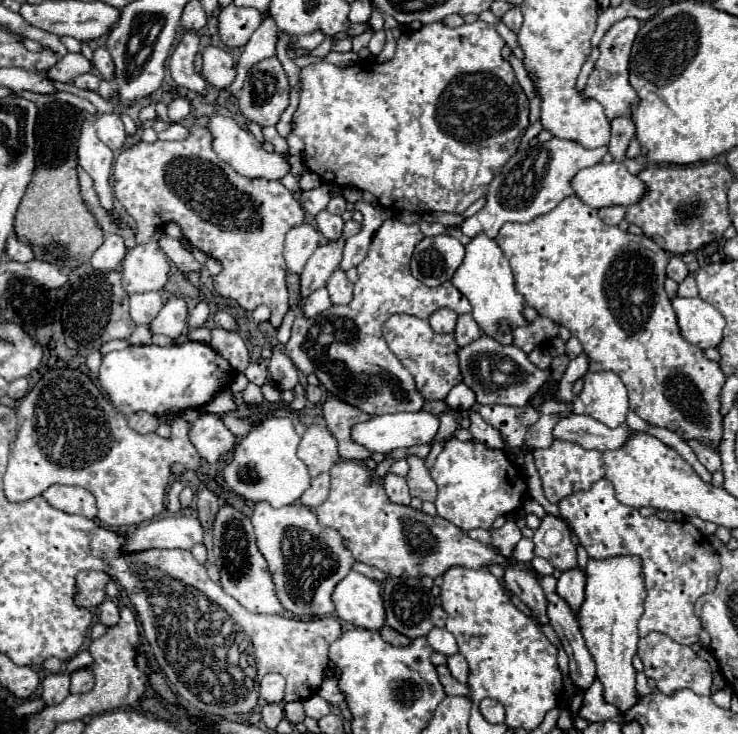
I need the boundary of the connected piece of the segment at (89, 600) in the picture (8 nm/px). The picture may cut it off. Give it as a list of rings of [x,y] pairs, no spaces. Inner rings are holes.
[[[80,571],[76,575],[74,603],[82,609],[92,609],[104,601],[104,585],[110,581],[108,573],[102,571]]]

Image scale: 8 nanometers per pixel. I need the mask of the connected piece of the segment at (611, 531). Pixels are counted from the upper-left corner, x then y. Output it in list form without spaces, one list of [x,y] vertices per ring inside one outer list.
[[[608,479],[596,481],[588,491],[576,491],[568,497],[558,501],[560,517],[570,525],[572,533],[580,539],[580,545],[586,549],[588,557],[592,559],[610,559],[620,555],[636,555],[642,559],[642,575],[646,579],[646,599],[644,599],[644,613],[640,617],[640,635],[646,637],[650,631],[658,631],[668,635],[680,645],[694,645],[698,643],[698,633],[702,625],[694,615],[694,603],[700,595],[714,591],[716,577],[720,573],[718,555],[712,545],[698,533],[698,529],[688,521],[662,521],[654,517],[642,517],[636,509],[622,505],[614,497],[614,487]]]

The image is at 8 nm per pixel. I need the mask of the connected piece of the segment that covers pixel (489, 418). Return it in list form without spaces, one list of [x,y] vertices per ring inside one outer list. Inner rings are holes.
[[[476,405],[474,407],[482,419],[500,431],[502,439],[508,445],[508,459],[516,461],[524,445],[526,431],[534,425],[540,417],[540,411],[532,405],[526,407],[506,407],[506,405]]]

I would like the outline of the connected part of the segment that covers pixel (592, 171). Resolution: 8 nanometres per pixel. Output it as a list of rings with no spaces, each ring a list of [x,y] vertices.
[[[616,161],[608,165],[598,163],[578,171],[572,185],[578,199],[594,209],[610,205],[630,207],[638,203],[648,191],[646,183],[640,181],[638,175],[632,175],[624,163]]]

